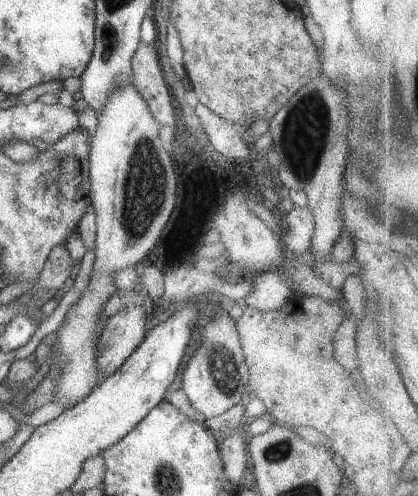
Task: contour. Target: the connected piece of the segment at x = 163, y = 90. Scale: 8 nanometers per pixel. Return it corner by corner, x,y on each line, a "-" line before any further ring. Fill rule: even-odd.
139,41
137,49
130,60
133,87
147,101
149,111
159,126
175,128
175,111
168,86
158,63
154,48

